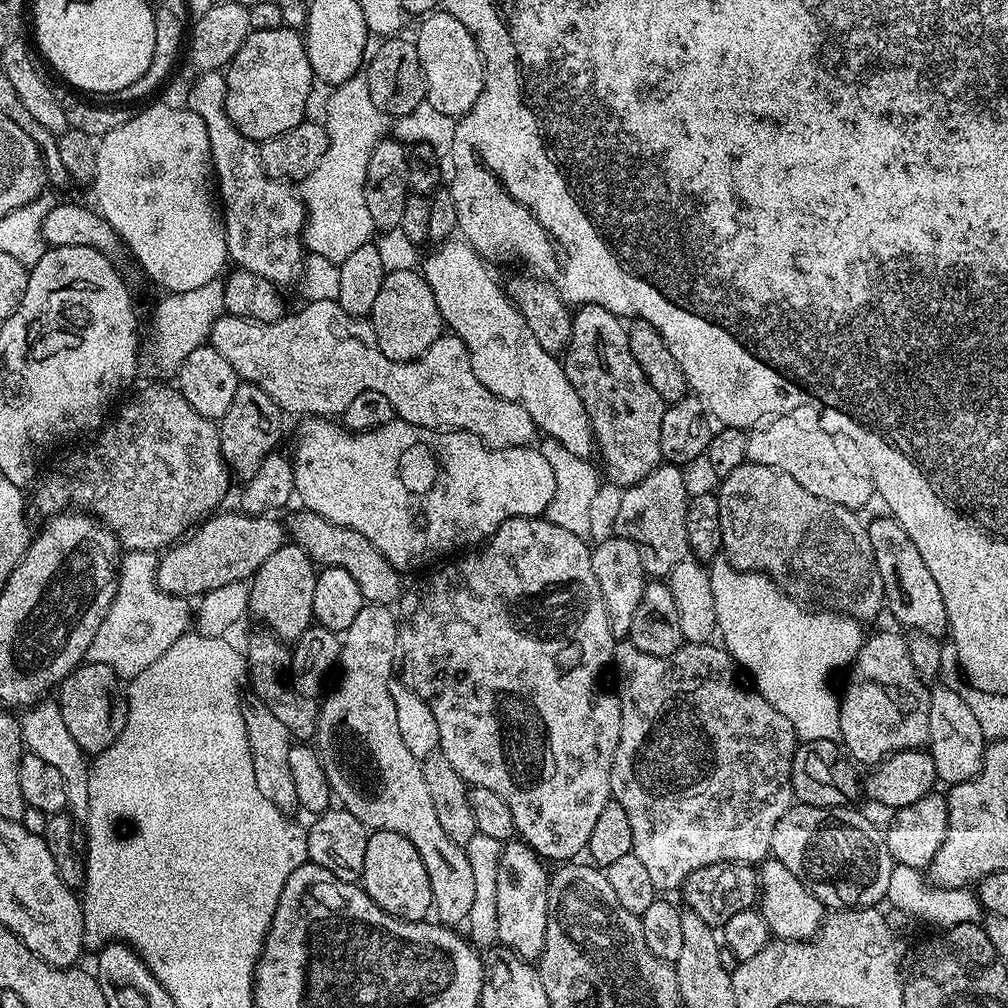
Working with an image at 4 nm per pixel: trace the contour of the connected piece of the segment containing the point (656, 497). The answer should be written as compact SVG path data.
M661 463L642 482L623 489L616 508L615 535L640 545L644 571L652 578L667 578L678 562L689 559L686 538L686 510L690 499L688 484L679 467Z

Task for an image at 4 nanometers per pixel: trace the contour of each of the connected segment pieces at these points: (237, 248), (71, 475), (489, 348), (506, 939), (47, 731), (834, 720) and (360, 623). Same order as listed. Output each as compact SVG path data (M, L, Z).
M206 72L195 78L186 104L198 114L198 118L202 118L202 122L206 122L229 261L237 269L258 274L277 286L285 286L295 276L297 279L306 256L302 243L306 219L304 201L293 189L292 192L288 189L291 187L285 181L266 174L260 144L243 136L234 122L230 122L226 114L228 81L225 73Z
M152 384L125 406L124 413L93 442L89 452L80 452L69 462L68 472L42 480L35 485L36 493L30 496L30 504L44 518L69 510L91 514L104 521L120 541L121 549L159 553L177 543L193 527L192 520L207 518L223 505L220 503L228 492L230 472L224 463L217 421L198 414L179 387Z
M460 238L445 240L433 248L436 249L425 258L424 268L422 267L424 281L428 283L430 290L434 290L434 298L438 302L440 317L444 319L445 325L468 347L470 362L474 366L474 374L478 374L478 382L482 382L482 386L486 386L490 394L520 404L545 437L559 441L572 454L591 457L591 452L594 452L594 437L586 406L582 406L582 398L578 398L578 390L570 386L570 378L566 378L563 363L553 353L542 350L542 342L538 342L538 338L525 322L524 315L506 295L505 289L496 285L495 278L488 273L489 265L484 257Z
M523 842L503 845L498 862L498 934L497 941L507 951L529 962L539 961L546 946L547 894L550 872L545 861Z
M48 703L33 704L19 717L20 737L23 738L27 751L32 752L38 758L43 758L45 762L50 762L50 766L54 766L54 770L58 770L62 782L66 782L67 811L73 817L84 818L87 817L90 806L90 782L88 781L90 760L80 749L78 742L74 742L66 722L62 722L62 710L59 703Z
M723 558L711 561L708 568L708 577L710 578L710 590L714 590L714 614L716 615L719 639L722 641L723 647L727 648L728 653L732 655L737 665L743 671L745 668L752 675L753 682L751 681L751 683L754 685L755 691L760 692L762 698L766 698L766 702L770 702L770 706L774 706L774 710L778 710L778 714L782 714L782 718L786 718L786 722L790 722L790 726L794 726L797 737L801 741L836 740L840 735L840 701L837 693L832 693L832 688L828 685L828 679L831 678L832 672L838 671L839 668L845 667L844 669L847 669L855 661L856 655L860 652L860 647L866 639L866 632L860 629L863 628L861 621L855 620L852 616L845 616L843 612L817 610L807 603L794 600L771 576L766 576L763 572L740 572L729 560Z
M365 603L364 608L358 610L354 622L350 622L342 634L338 661L340 681L332 693L329 691L323 697L324 704L322 700L319 705L320 720L316 724L314 747L320 755L322 770L326 770L332 795L344 811L354 814L354 818L358 818L358 822L362 822L369 830L390 830L394 834L402 834L402 838L406 838L406 842L418 850L418 858L422 858L422 866L426 866L426 874L430 874L435 919L445 926L460 926L467 921L470 906L474 906L474 873L470 870L470 862L463 847L446 838L446 830L442 830L434 814L426 778L422 778L421 761L416 760L410 750L406 750L402 734L398 734L398 714L394 714L391 687L394 680L392 667L395 664L397 667L397 613L387 604Z

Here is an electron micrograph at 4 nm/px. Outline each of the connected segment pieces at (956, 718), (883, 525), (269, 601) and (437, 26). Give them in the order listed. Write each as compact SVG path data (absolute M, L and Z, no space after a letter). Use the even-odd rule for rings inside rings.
M937 683L929 691L930 702L930 734L926 745L927 751L934 758L934 770L937 781L951 786L972 780L982 770L986 741L982 729L978 726L973 712L962 702L962 698L943 683Z
M883 515L877 520L869 519L867 525L870 546L874 546L874 558L882 574L887 611L889 613L892 611L893 618L901 624L899 627L909 628L909 633L920 633L935 638L943 637L948 632L948 619L946 602L942 602L938 582L934 582L930 570L926 570L926 562L922 562L922 554L918 554L918 546L910 542L910 534L902 530L902 526L893 516Z
M286 542L256 571L248 589L248 612L261 620L267 631L273 632L277 638L285 642L296 639L313 623L314 582L317 565L297 544Z
M433 10L419 24L414 43L418 50L418 62L422 62L422 74L426 78L426 103L453 118L466 115L474 102L478 102L484 89L484 59L476 40L451 12Z

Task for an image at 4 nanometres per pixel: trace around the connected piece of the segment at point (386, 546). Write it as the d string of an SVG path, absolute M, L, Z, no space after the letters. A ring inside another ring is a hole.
M304 418L301 420L304 421L301 422L300 429L296 432L296 453L291 453L290 456L294 470L294 482L296 483L295 495L298 500L300 496L301 502L304 503L301 505L307 511L318 514L338 526L358 530L358 534L370 538L370 542L374 542L374 546L378 546L380 553L397 570L420 568L423 564L432 566L461 550L471 549L473 546L487 541L489 536L493 536L498 530L498 526L502 526L504 520L515 516L543 517L550 506L550 498L554 498L554 470L550 470L550 462L544 457L543 451L536 446L493 450L469 432L445 432L437 427L423 428L399 418L392 420L386 426L378 426L369 432L354 433L349 432L347 428L332 418Z

